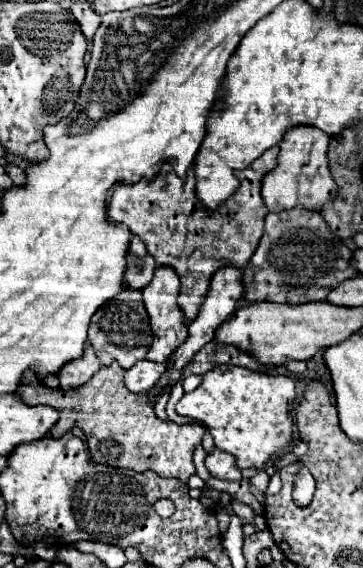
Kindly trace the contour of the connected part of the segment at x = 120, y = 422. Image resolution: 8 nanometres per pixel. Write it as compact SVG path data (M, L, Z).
M112 363L112 367L102 367L98 371L98 375L94 375L88 381L88 387L78 387L78 389L70 389L70 391L62 391L62 389L54 391L54 389L46 387L44 383L40 383L38 377L32 371L24 371L24 375L20 379L20 389L16 391L16 395L20 397L22 403L28 403L28 405L50 405L50 407L60 411L60 419L54 425L54 429L50 431L52 437L58 439L66 431L70 431L72 427L82 429L84 435L86 435L90 457L96 463L118 467L118 469L132 469L132 471L138 471L138 473L154 471L160 477L176 477L182 483L188 483L188 479L196 473L194 463L192 463L192 451L202 441L202 435L204 435L206 429L202 425L176 425L172 421L168 421L168 423L160 421L156 415L152 415L154 409L152 409L152 403L150 403L148 395L146 393L128 395L128 391L124 391L122 377L124 377L124 369L118 367L116 363Z

